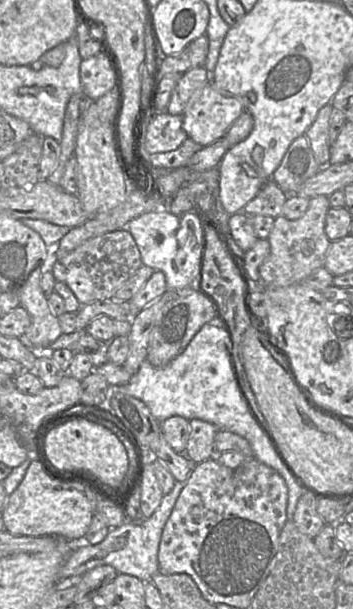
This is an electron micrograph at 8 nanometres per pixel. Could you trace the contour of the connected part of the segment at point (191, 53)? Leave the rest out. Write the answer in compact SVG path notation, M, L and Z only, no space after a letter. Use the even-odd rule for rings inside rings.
M202 35L191 41L179 54L164 56L158 70L157 80L165 75L180 73L202 67L208 54L208 38Z

